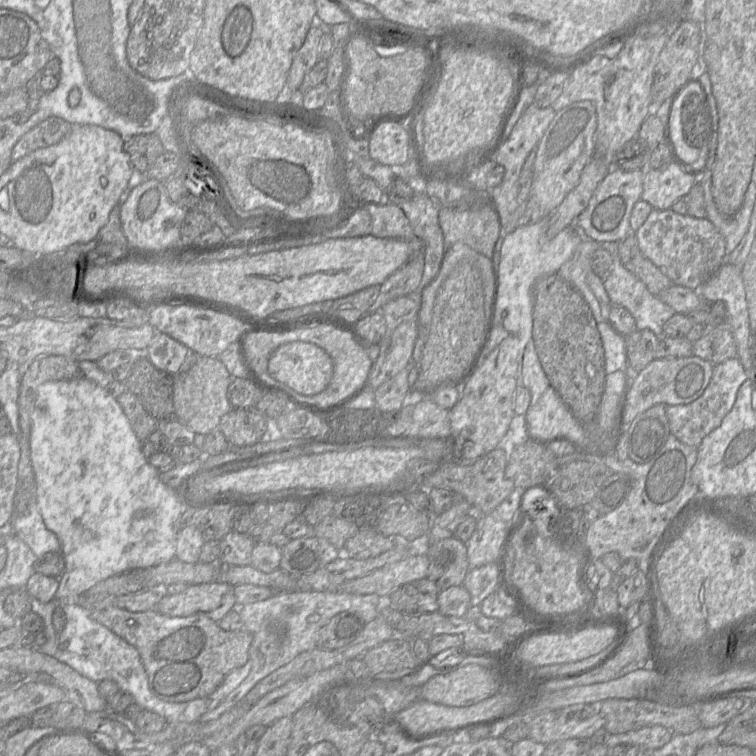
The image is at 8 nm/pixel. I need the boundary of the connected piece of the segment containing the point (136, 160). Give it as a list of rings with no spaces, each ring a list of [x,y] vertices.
[[[155,133],[135,135],[124,142],[123,148],[134,169],[142,173],[146,173],[165,151]]]

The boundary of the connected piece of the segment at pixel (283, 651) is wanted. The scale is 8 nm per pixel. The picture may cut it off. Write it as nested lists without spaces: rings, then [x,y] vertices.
[[[275,591],[275,594],[266,600],[237,607],[244,622],[244,629],[250,632],[253,636],[253,640],[249,648],[251,670],[245,680],[237,688],[235,688],[219,706],[202,715],[199,722],[206,723],[217,719],[226,711],[239,705],[242,699],[256,686],[259,681],[280,667],[291,662],[302,652],[316,648],[317,631],[326,625],[335,615],[341,612],[353,612],[358,614],[365,621],[365,623],[369,623],[379,616],[379,610],[383,603],[384,599],[375,594],[359,595],[344,593],[341,591]]]

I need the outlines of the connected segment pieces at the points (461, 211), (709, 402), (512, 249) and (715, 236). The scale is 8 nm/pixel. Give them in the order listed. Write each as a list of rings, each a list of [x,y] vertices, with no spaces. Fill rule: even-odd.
[[[485,198],[486,201],[471,208],[441,207],[438,219],[446,245],[463,243],[474,251],[492,259],[495,244],[500,235],[500,220],[490,200]]]
[[[737,357],[714,365],[711,380],[698,399],[689,404],[666,406],[670,434],[683,444],[698,448],[703,438],[720,426],[723,418],[732,409],[740,386],[751,375],[752,372],[746,371]]]
[[[547,220],[534,224],[520,224],[505,236],[495,281],[494,325],[502,325],[510,335],[517,336],[522,341],[524,350],[531,339],[533,329],[531,288],[534,282],[544,274],[557,272],[571,259],[583,238],[585,237],[574,225],[565,228],[555,237],[549,237]]]
[[[653,209],[643,225],[634,232],[642,254],[656,265],[674,284],[699,291],[701,286],[724,262],[725,242],[719,231],[707,218],[694,218],[671,209]]]

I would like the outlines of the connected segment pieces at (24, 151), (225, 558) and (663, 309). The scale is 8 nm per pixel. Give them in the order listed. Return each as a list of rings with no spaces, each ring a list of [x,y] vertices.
[[[49,117],[22,135],[11,152],[12,161],[17,161],[36,149],[48,147],[61,141],[71,130],[72,124],[58,117]]]
[[[231,530],[219,542],[219,562],[223,565],[251,565],[255,543],[248,533],[239,533]]]
[[[609,242],[601,244],[612,256],[612,267],[609,276],[603,281],[608,297],[612,305],[622,306],[631,313],[635,319],[637,330],[650,330],[659,340],[662,340],[666,337],[663,326],[676,312],[661,301],[659,297],[653,295],[638,277],[625,268],[619,255],[618,243]]]

